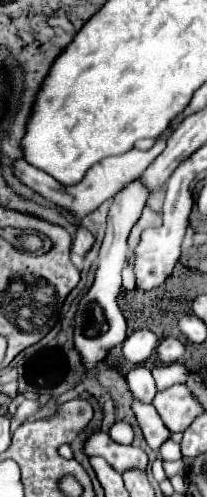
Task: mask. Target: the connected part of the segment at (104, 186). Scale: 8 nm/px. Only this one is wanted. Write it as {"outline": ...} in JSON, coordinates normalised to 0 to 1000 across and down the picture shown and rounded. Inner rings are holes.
{"outline":[[[773,280],[773,284],[754,284],[754,292],[744,292],[734,300],[715,300],[715,304],[628,300],[628,304],[599,308],[599,312],[512,316],[502,324],[464,328],[464,332],[406,352],[406,360],[396,360],[386,368],[367,368],[367,372],[300,372],[300,368],[280,368],[261,356],[242,356],[232,348],[213,348],[213,344],[155,336],[145,328],[126,328],[116,320],[77,324],[77,352],[87,352],[145,380],[184,384],[184,388],[213,392],[232,404],[251,404],[261,412],[300,412],[309,421],[348,425],[357,433],[406,437],[406,433],[425,433],[435,425],[454,425],[473,412],[493,412],[512,400],[551,396],[551,392],[560,392],[589,376],[609,376],[628,364],[686,356],[686,348],[705,344],[705,336],[715,336],[715,332],[754,320],[754,312],[792,300],[792,288],[802,288],[802,284]]]}

